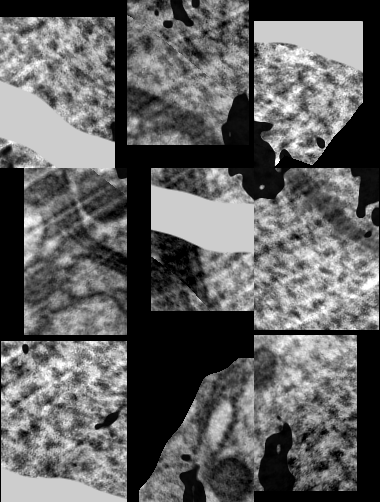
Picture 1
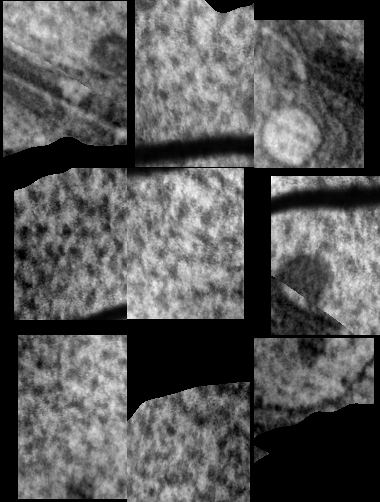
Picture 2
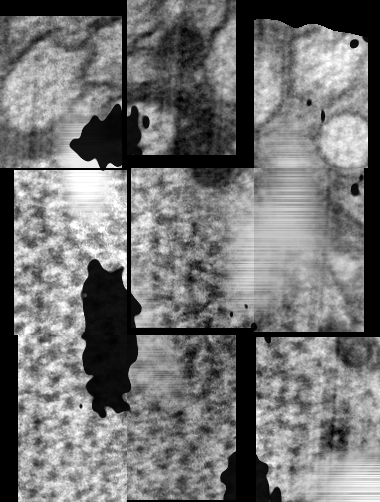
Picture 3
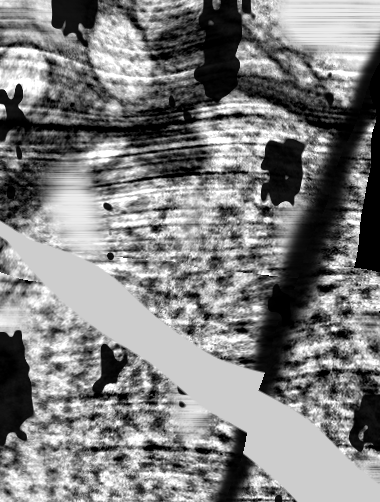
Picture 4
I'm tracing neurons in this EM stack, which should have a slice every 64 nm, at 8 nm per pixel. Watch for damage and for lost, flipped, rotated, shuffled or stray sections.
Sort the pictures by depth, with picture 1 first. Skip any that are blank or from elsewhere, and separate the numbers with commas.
1, 2, 3, 4

